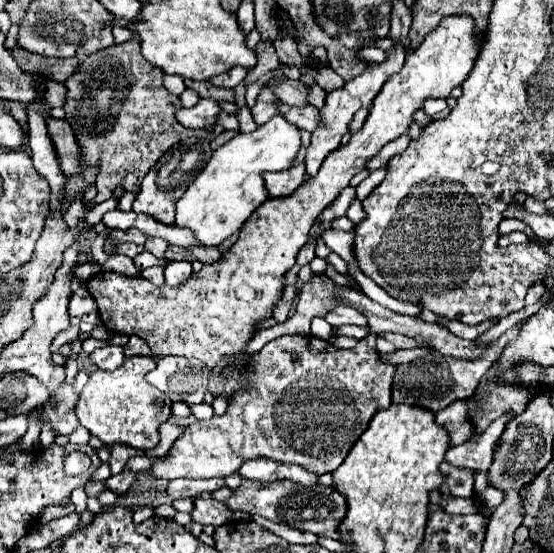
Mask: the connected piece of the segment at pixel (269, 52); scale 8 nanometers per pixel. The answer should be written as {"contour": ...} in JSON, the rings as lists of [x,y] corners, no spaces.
{"contour":[[[259,42],[257,48],[255,48],[255,52],[259,54],[259,56],[257,56],[257,66],[247,74],[245,84],[255,82],[259,76],[263,76],[265,72],[275,70],[275,68],[281,64],[279,58],[277,58],[277,54],[275,54],[275,48],[273,48],[271,42]]]}

